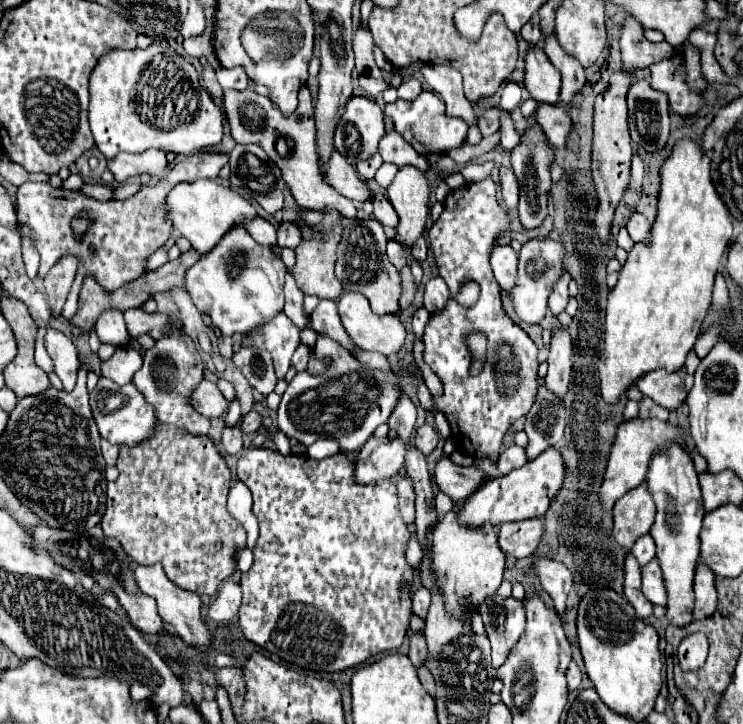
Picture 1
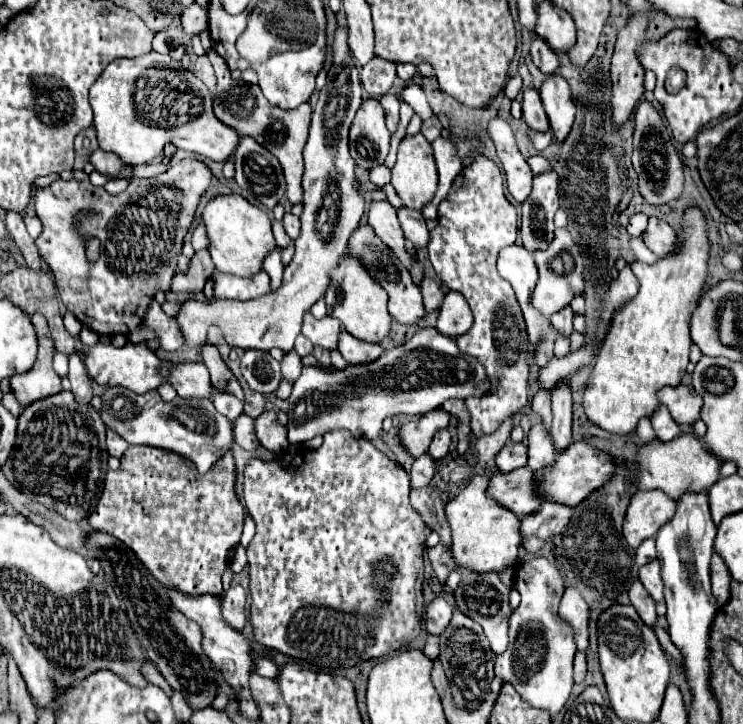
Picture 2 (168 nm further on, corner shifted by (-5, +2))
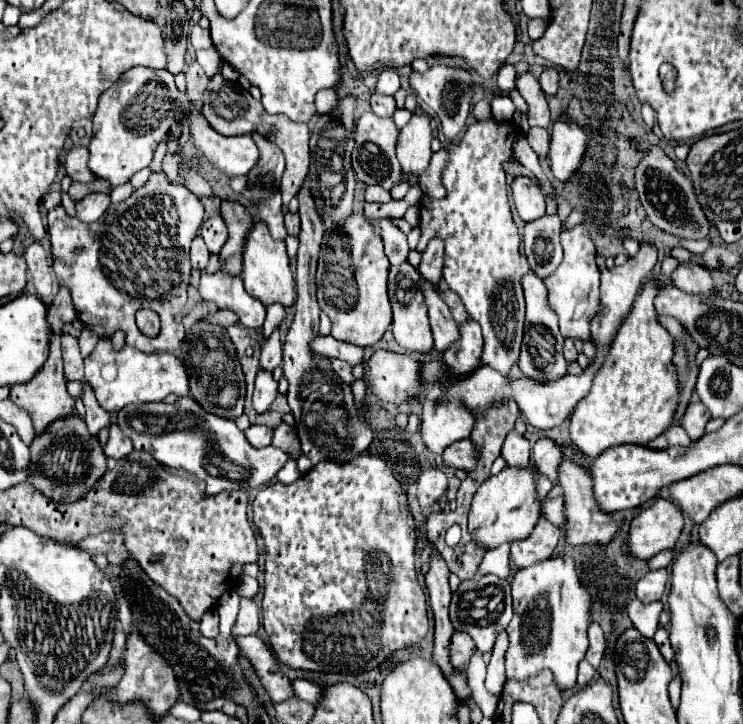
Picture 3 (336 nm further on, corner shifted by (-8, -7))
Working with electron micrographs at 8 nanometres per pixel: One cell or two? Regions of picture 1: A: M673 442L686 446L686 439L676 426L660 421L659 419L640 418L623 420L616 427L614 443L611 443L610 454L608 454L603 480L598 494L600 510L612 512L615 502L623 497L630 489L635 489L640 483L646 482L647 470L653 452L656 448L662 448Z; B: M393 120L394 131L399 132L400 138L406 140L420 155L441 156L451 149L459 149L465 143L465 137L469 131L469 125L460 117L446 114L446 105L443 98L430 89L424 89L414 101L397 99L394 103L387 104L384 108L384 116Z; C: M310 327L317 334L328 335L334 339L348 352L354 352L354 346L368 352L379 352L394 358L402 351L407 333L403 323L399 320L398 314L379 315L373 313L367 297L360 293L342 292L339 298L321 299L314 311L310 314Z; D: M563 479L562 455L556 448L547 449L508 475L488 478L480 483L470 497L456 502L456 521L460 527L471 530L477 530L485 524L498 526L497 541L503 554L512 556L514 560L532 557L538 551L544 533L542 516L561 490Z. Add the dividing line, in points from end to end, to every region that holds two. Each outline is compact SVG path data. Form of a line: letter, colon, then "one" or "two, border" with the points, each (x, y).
A: one
B: one
C: two, border (336, 300), (335, 306), (340, 323), (349, 340), (354, 345)
D: two, border (541, 518), (535, 516), (517, 521), (507, 521), (502, 522), (498, 526)

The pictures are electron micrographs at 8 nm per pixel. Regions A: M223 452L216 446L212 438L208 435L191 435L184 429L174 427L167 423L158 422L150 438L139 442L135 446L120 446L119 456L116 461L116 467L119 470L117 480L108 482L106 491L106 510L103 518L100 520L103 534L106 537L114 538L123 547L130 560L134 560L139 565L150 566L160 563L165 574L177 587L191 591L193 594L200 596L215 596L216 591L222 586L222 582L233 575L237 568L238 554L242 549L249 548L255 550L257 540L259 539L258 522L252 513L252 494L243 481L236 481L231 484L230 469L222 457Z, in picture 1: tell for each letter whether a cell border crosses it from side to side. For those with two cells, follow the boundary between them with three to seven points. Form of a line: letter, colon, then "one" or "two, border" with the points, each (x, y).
A: two, border (231, 484), (225, 506), (227, 511), (244, 530), (247, 547)

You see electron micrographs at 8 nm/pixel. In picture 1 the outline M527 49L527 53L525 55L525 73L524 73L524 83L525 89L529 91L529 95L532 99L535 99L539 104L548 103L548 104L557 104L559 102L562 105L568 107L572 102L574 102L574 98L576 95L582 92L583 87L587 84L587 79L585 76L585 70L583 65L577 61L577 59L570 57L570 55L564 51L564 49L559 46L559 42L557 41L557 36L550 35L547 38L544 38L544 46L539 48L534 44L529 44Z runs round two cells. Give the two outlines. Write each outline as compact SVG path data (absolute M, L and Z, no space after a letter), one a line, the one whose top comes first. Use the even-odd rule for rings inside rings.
M550 35L544 38L543 51L547 54L549 61L553 63L555 69L561 74L560 102L568 107L576 95L582 92L587 84L583 65L559 46L557 36Z
M529 44L525 55L525 89L539 104L557 104L560 102L561 74L543 48Z

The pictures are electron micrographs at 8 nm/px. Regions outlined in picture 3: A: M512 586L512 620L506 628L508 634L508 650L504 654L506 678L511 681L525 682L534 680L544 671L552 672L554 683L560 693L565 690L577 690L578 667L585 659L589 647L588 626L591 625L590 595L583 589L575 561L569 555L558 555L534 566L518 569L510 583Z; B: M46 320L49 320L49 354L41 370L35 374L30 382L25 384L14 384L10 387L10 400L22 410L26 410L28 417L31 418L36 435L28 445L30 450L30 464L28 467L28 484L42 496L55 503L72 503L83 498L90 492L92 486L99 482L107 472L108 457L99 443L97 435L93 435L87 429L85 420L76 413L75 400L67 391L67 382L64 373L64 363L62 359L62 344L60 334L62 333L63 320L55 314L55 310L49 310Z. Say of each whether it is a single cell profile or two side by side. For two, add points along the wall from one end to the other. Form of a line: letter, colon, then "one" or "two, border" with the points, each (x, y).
A: one
B: two, border (75, 413), (55, 418), (36, 435)

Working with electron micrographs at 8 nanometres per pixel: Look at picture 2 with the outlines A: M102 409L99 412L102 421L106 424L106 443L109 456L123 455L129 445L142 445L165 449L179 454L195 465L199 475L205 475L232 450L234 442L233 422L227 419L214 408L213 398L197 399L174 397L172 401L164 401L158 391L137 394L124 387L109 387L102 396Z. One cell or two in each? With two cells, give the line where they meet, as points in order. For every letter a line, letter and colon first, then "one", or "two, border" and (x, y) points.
A: two, border (107, 428), (115, 430), (129, 444)

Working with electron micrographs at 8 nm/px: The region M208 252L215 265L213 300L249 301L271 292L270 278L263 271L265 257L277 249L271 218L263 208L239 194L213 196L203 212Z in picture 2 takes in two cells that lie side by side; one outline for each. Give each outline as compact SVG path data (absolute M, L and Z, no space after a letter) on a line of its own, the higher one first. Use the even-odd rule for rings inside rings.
M242 195L213 196L204 209L202 222L207 229L207 249L215 272L250 278L263 270L265 257L277 249L271 218L263 208L248 202Z
M261 270L250 278L215 272L213 280L213 300L249 301L271 292L270 278Z

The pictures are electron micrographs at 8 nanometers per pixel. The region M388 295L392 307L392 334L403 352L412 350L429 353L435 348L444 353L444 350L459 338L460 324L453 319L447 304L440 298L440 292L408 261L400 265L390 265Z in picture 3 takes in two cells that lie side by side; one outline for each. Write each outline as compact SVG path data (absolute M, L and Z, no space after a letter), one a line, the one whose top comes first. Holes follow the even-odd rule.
M408 261L400 265L390 265L388 271L388 295L392 307L391 325L395 341L403 352L417 351L429 353L434 348L432 330L424 306L424 297L420 289L420 273Z
M420 275L420 289L424 297L424 306L427 308L434 348L444 353L444 350L459 338L460 324L453 319L447 304L440 298L440 292L436 286L422 275Z

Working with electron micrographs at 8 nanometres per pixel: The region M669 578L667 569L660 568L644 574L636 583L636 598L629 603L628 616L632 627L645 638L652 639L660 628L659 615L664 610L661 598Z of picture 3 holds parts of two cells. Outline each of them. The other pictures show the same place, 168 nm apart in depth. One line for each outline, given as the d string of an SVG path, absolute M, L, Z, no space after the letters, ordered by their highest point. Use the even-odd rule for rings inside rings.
M666 568L644 574L636 583L635 593L637 599L644 602L644 604L661 601L669 578L670 575Z
M637 597L634 598L628 607L628 616L631 619L632 627L639 630L643 637L652 639L660 628L659 615L664 610L663 607L661 601L644 604Z

